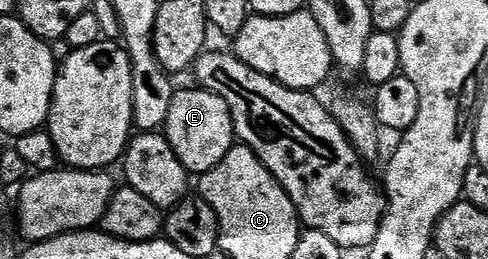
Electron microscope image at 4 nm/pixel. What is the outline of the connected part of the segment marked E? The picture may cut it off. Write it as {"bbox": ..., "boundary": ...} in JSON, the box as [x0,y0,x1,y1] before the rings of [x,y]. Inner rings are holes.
{"bbox":[163,88,234,175],"boundary":[[[195,88],[184,89],[181,93],[180,90],[173,92],[170,111],[168,112],[168,118],[163,123],[163,128],[166,130],[170,147],[174,147],[174,155],[178,155],[178,159],[182,159],[182,167],[186,167],[189,174],[203,175],[212,170],[218,163],[222,163],[222,159],[232,150],[234,130],[230,107],[226,107],[226,99],[214,95],[209,89]]]}

